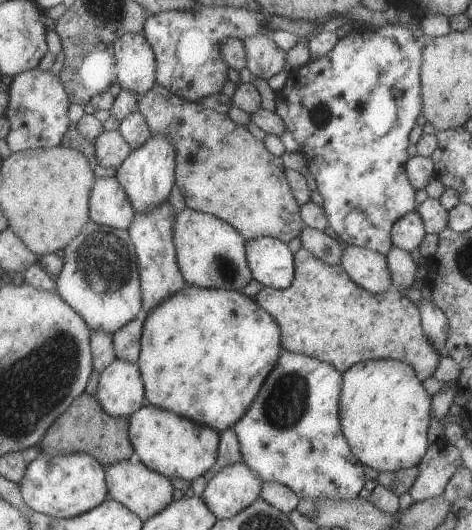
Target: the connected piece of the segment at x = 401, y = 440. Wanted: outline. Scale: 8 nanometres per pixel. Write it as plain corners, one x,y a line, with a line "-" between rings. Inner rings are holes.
367,360
342,373
339,396
342,434
355,459
376,472
396,472
418,465
428,446
427,427
431,416
430,395
408,363

